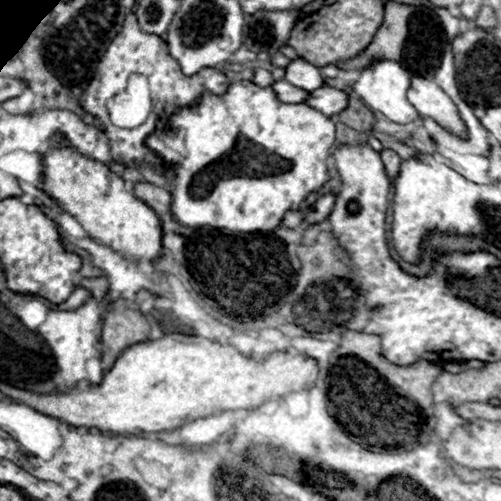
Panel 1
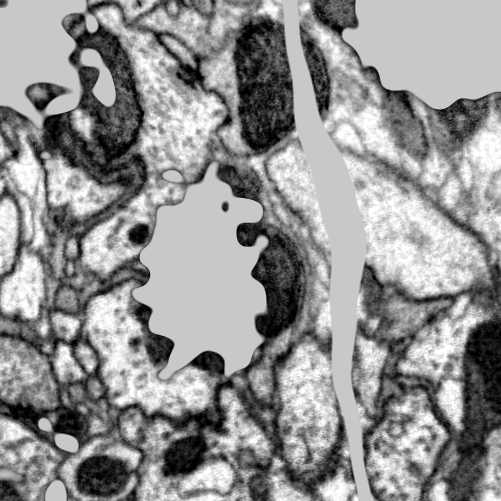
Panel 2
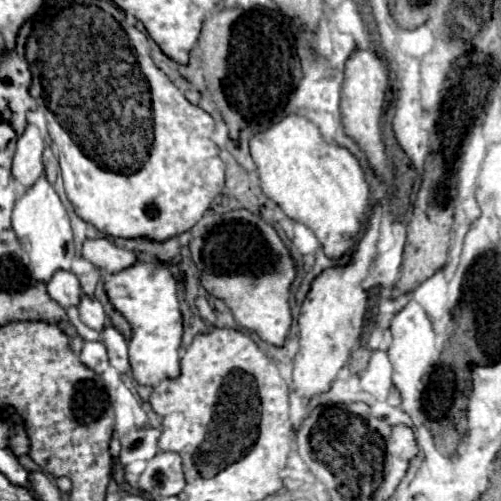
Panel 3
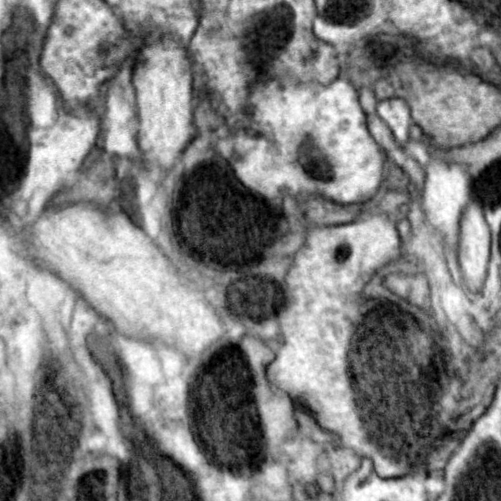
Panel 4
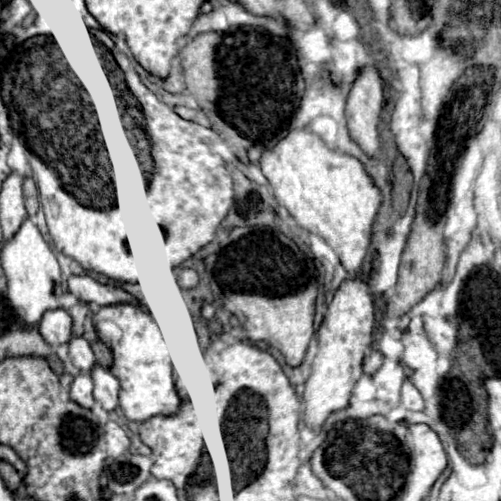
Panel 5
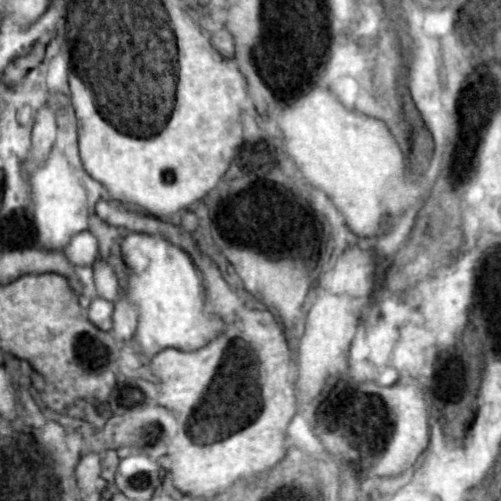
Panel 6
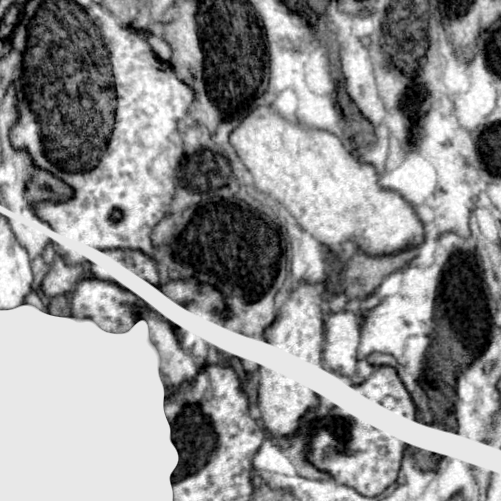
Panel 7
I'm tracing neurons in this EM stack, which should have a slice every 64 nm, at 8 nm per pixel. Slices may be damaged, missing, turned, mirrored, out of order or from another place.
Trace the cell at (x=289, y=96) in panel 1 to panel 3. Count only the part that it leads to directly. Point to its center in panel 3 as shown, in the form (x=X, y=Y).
(x=92, y=312)

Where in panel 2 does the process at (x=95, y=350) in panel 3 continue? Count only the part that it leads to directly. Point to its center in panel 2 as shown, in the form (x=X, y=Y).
(x=68, y=371)

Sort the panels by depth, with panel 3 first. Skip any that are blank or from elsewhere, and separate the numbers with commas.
3, 5, 6, 7, 4, 2, 1

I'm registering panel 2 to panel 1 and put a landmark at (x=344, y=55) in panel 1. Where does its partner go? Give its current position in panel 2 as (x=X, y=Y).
(x=23, y=350)

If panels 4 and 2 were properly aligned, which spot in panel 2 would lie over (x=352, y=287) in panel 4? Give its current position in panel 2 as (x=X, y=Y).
(x=133, y=195)

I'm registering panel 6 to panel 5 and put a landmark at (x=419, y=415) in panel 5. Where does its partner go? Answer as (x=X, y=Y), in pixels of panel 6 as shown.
(x=409, y=381)

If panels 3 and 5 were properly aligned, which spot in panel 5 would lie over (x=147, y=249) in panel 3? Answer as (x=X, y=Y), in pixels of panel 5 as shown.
(x=128, y=281)

